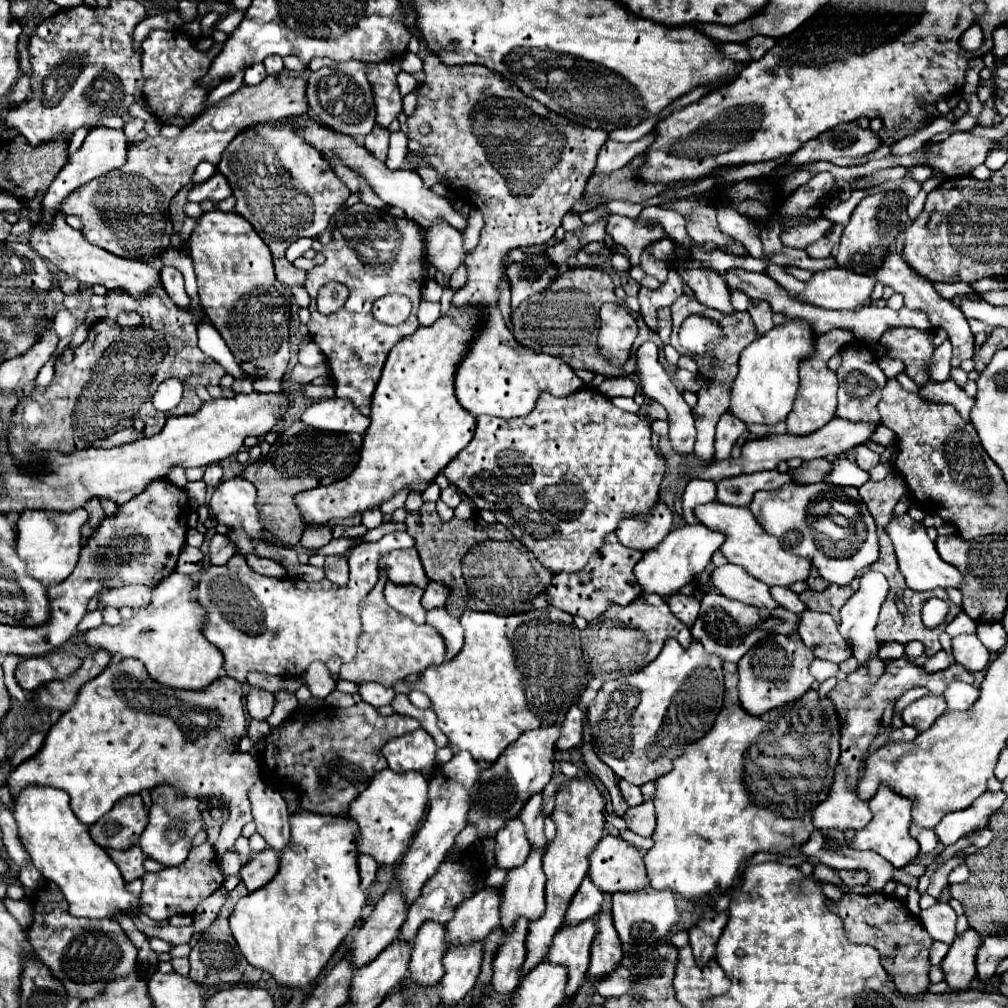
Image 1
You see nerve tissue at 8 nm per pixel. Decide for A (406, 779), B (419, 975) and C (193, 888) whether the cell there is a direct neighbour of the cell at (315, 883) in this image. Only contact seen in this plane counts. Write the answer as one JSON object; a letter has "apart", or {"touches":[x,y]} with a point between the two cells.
{"A":{"touches":[359,830]},"B":"apart","C":"apart"}

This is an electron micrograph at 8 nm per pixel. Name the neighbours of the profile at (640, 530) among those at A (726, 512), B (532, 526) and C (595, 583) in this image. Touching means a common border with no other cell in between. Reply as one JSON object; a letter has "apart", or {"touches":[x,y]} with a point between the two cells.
{"A":"apart","B":{"touches":[636,516]},"C":{"touches":[628,546]}}

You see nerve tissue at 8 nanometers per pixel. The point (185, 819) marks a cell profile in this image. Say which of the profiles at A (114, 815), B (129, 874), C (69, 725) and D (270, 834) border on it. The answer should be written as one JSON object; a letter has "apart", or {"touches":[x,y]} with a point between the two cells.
{"A":{"touches":[144,828]},"B":{"touches":[142,850]},"C":{"touches":[175,792]},"D":"apart"}

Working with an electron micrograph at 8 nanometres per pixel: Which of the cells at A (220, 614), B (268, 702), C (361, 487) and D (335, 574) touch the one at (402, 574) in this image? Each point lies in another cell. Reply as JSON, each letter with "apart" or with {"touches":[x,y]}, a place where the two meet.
{"A":{"touches":[395,549]},"B":"apart","C":"apart","D":"apart"}

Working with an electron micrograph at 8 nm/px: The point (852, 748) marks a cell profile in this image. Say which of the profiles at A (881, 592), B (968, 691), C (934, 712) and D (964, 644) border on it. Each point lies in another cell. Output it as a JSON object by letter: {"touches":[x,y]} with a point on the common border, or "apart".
{"A":{"touches":[869,675]},"B":{"touches":[956,680]},"C":{"touches":[935,695]},"D":{"touches":[964,667]}}

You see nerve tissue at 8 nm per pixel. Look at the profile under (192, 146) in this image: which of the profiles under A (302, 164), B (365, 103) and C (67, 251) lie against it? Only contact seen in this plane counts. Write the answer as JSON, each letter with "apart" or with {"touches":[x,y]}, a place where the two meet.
{"A":{"touches":[243,131]},"B":{"touches":[306,98]},"C":{"touches":[114,253]}}

